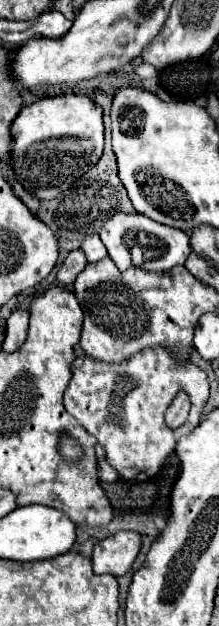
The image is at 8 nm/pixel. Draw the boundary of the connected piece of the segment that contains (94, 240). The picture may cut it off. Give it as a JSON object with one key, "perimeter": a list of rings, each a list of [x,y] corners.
{"perimeter":[[[98,234],[86,236],[86,238],[82,240],[82,246],[80,246],[80,248],[84,250],[88,262],[98,262],[98,260],[102,260],[104,256],[108,256],[108,252],[106,252],[106,248],[104,248],[104,244],[102,244],[102,240],[100,240]]]}

